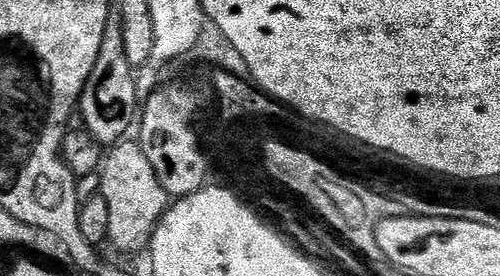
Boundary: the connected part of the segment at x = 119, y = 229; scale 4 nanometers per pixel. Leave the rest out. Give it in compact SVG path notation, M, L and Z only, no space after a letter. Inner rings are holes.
M120 140L106 151L98 171L98 193L103 196L109 206L109 228L107 237L110 244L127 254L135 254L138 250L146 251L151 241L151 231L159 223L169 205L169 195L161 188L161 180L157 180L157 172L153 164L145 156L138 141Z

